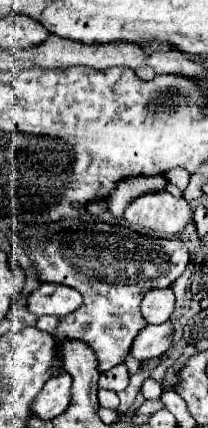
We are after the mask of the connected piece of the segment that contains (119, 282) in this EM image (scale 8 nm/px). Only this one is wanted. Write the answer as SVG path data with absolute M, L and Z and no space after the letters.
M80 222L76 226L70 226L62 230L60 234L48 238L48 240L30 240L28 256L32 260L32 266L38 274L40 282L54 282L54 284L66 284L82 294L82 306L74 310L74 314L68 314L66 318L60 318L56 330L52 336L56 338L56 346L60 346L64 340L82 340L86 342L98 360L98 370L106 372L112 366L126 360L130 354L130 346L142 326L146 326L146 320L140 312L140 302L144 298L144 292L150 290L154 284L168 284L182 276L186 264L188 264L188 250L182 240L164 240L154 238L148 234L140 234L136 230L118 226L118 224L106 224L106 222Z

